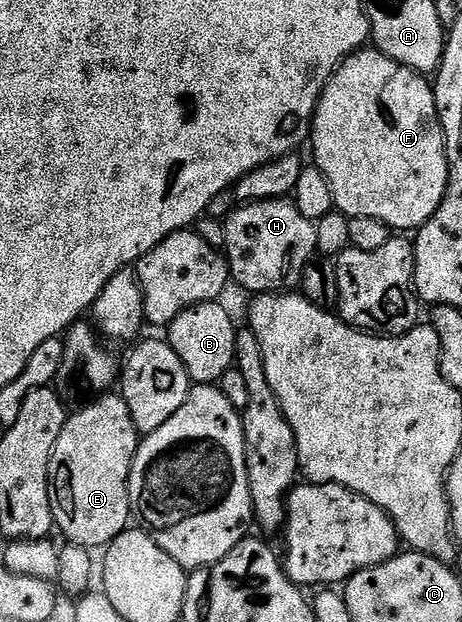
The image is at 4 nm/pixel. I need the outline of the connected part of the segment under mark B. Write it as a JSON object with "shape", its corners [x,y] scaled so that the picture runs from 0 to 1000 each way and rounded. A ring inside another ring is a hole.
{"shape":[[[478,484],[444,486],[431,492],[411,492],[364,527],[368,558],[390,572],[390,585],[407,598],[413,616],[478,616],[485,598],[494,598],[511,582],[506,572],[506,539],[511,523],[498,513],[494,500]]]}

